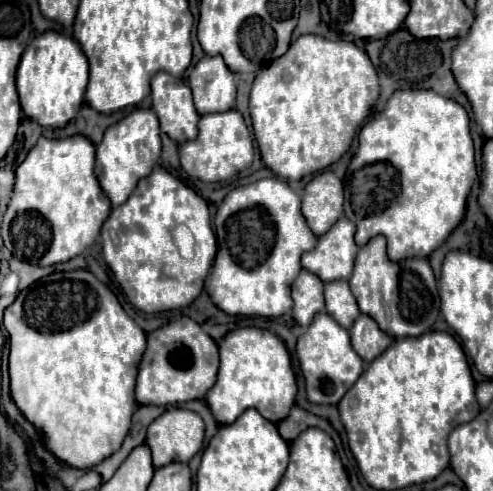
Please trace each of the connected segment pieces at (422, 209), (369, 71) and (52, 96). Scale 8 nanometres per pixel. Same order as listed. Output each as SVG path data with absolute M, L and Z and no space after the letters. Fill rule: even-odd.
M399 89L391 95L391 99L387 101L385 109L381 111L381 115L373 117L369 123L365 123L361 127L359 133L359 149L353 155L347 175L345 175L345 189L347 189L347 201L345 201L345 215L355 223L357 231L355 231L355 241L357 245L365 245L371 237L375 235L385 235L387 239L387 253L391 261L403 261L409 257L429 257L431 251L435 251L439 245L445 243L445 239L449 237L449 233L459 225L459 221L465 215L467 195L471 191L473 179L477 177L477 167L475 167L475 157L473 157L473 139L469 133L469 115L467 111L453 99L447 99L439 93L435 93L433 89Z
M301 35L297 41L291 43L291 47L287 49L287 53L283 57L275 59L267 69L261 69L257 73L257 77L253 81L253 87L251 87L249 111L251 111L255 139L257 139L257 145L259 145L259 151L261 151L261 157L265 161L265 165L271 167L279 177L283 177L283 179L295 179L295 181L299 181L305 175L323 171L325 167L329 167L331 163L335 163L337 159L341 159L341 155L351 147L351 141L353 141L353 135L355 135L357 127L365 121L365 117L369 115L369 111L375 105L377 97L379 97L379 77L377 77L377 71L375 71L375 67L371 63L369 55L363 49L359 49L355 43L345 41L345 39L331 41L331 39L325 39L325 37L319 37L319 35Z
M53 29L37 35L25 49L17 69L17 93L21 109L27 117L43 127L65 127L83 105L83 95L89 79L89 63L79 43L65 33Z

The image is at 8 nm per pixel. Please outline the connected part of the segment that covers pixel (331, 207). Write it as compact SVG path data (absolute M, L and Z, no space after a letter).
M333 171L315 175L303 191L303 215L311 231L323 235L343 215L343 183Z

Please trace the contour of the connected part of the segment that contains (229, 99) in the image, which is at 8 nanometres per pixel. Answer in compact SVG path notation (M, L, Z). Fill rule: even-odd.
M205 55L189 73L189 87L199 115L227 111L235 101L235 75L221 55Z

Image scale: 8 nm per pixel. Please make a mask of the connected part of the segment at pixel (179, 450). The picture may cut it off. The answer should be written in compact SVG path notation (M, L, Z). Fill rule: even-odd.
M169 409L149 425L145 443L151 447L153 467L157 469L173 461L187 463L203 447L203 437L201 415L187 409Z

